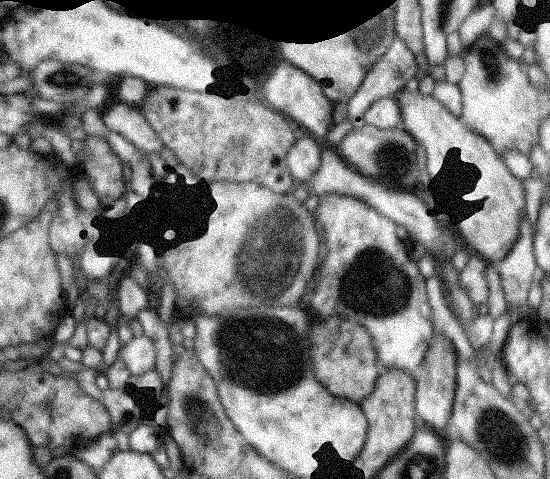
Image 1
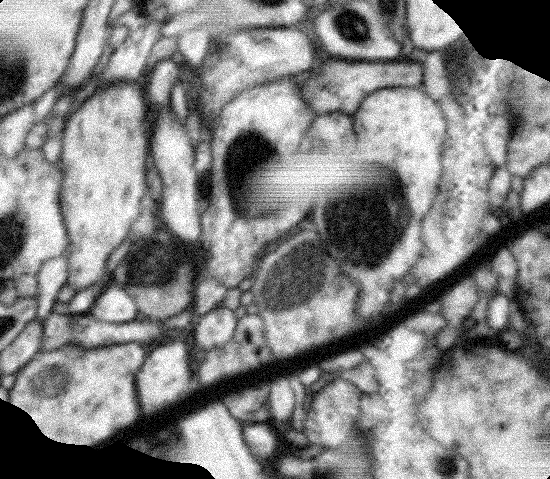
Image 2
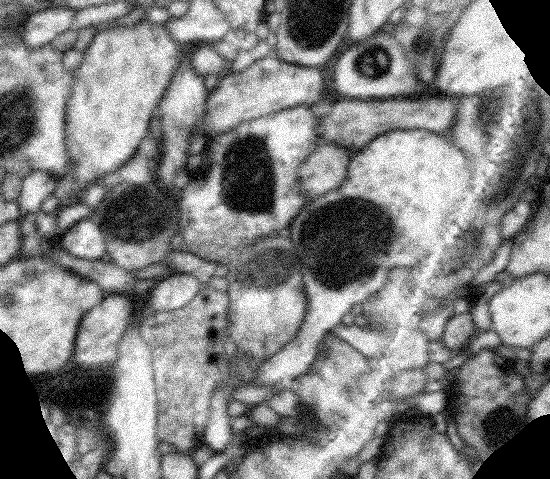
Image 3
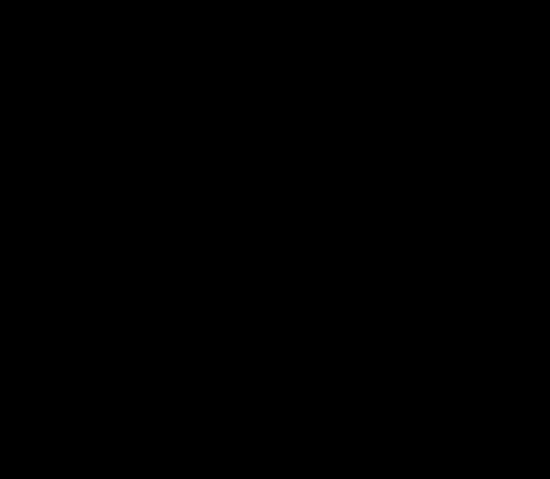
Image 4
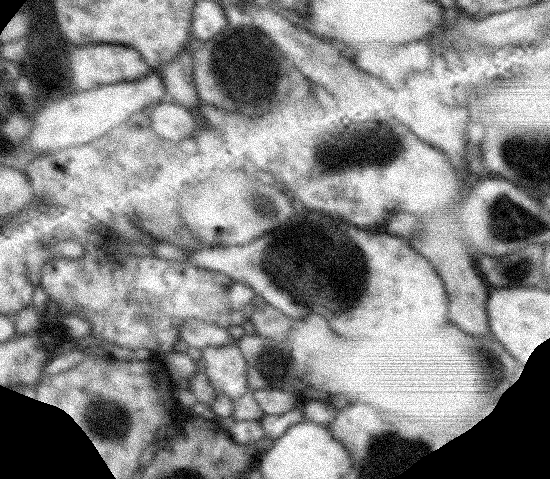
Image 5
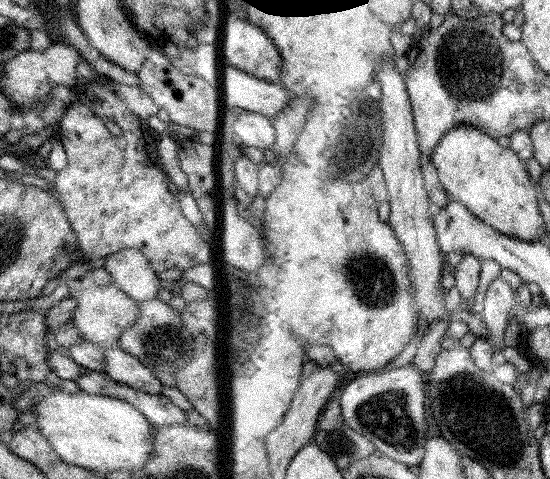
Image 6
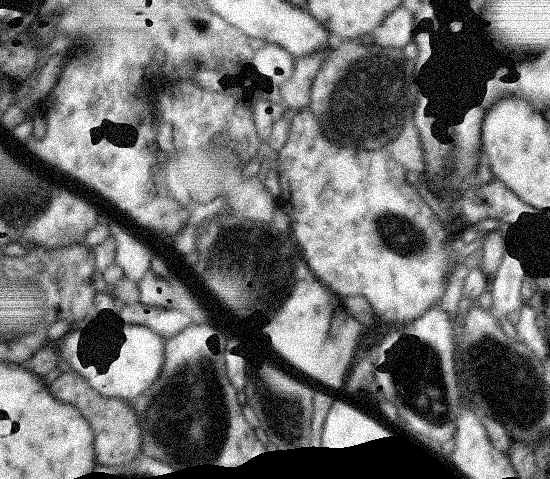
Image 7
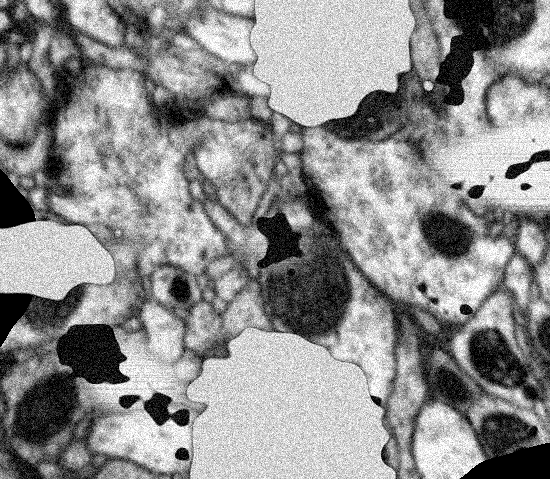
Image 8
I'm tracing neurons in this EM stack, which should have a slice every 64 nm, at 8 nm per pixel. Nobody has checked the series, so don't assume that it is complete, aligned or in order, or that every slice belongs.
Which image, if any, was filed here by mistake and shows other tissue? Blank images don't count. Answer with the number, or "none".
none

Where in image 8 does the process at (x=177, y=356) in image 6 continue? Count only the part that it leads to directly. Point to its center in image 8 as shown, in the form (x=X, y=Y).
(x=204, y=324)

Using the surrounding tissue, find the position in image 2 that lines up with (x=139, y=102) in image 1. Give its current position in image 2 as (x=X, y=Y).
(x=262, y=422)

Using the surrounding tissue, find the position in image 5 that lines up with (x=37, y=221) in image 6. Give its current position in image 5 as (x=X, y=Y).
(x=107, y=375)

